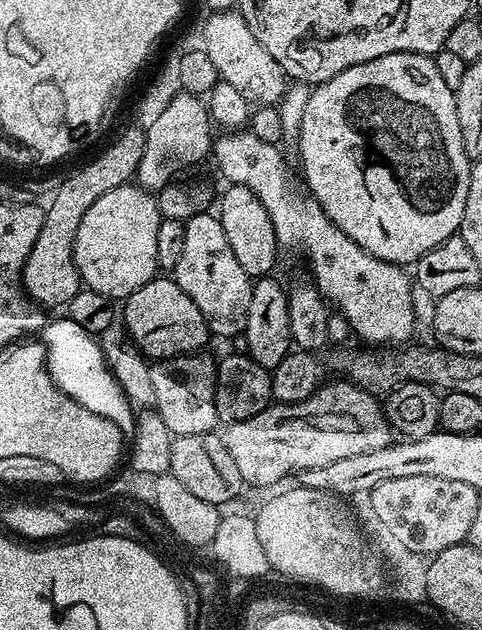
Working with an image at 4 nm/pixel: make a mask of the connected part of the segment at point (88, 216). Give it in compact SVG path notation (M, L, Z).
M127 184L112 188L112 192L104 192L88 212L84 212L84 220L80 220L80 232L76 234L74 259L78 275L82 278L85 289L95 290L111 300L125 300L132 292L144 288L159 273L156 258L156 232L160 228L163 217L158 212L158 199L149 190L143 190L137 184Z

